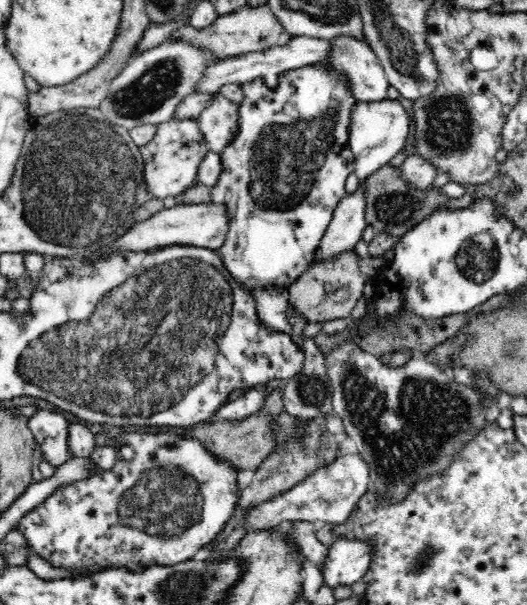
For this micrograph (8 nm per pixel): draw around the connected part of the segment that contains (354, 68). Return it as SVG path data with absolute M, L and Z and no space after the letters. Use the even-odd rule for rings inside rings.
M341 35L332 39L330 44L332 48L329 56L313 65L321 67L325 71L335 71L339 75L345 75L349 93L355 97L356 102L379 102L379 100L387 99L387 88L389 88L387 75L379 63L377 55L372 52L365 41L357 40L349 35Z

